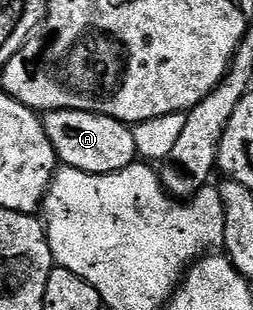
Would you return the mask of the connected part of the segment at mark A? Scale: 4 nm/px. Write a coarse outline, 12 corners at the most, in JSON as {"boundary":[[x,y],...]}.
{"boundary":[[91,111],[41,116],[62,167],[93,175],[139,158],[133,130]]}

